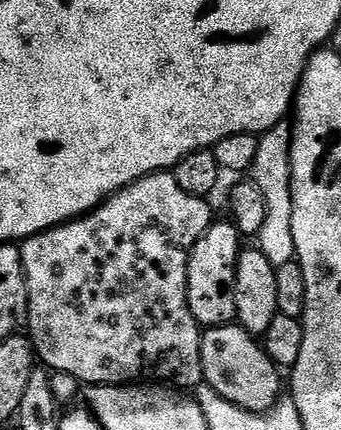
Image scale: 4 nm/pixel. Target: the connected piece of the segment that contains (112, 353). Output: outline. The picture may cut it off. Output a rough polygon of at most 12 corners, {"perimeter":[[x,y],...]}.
{"perimeter":[[149,174],[20,243],[27,337],[89,386],[196,388],[210,203]]}

